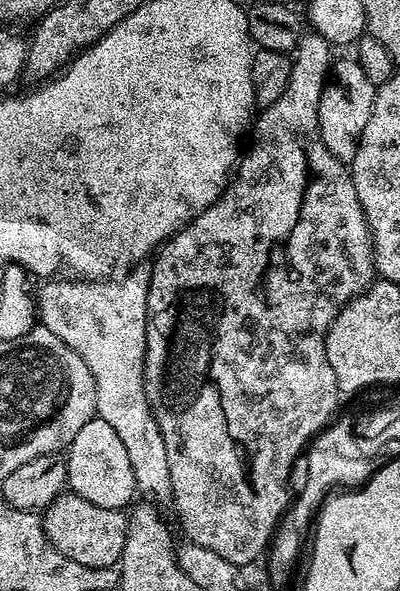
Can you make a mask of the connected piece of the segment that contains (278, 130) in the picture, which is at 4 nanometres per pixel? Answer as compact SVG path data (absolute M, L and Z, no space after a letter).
M307 31L300 36L297 47L290 54L291 70L289 71L289 83L285 83L285 91L281 91L281 99L277 99L277 103L273 103L269 107L265 107L254 118L253 128L249 133L249 141L251 137L251 146L246 146L245 152L238 158L237 164L233 170L233 180L224 189L221 196L208 207L204 213L197 215L187 225L184 225L174 237L170 238L158 250L157 256L154 258L155 266L150 266L151 282L149 283L149 291L147 292L147 330L145 331L145 361L143 363L143 386L145 387L145 395L147 402L151 408L152 415L155 416L155 422L159 428L161 439L165 441L165 455L169 463L169 479L171 480L171 501L175 505L175 513L179 516L179 525L187 532L186 540L192 545L200 545L201 547L209 547L209 551L217 551L217 555L221 555L221 559L229 559L229 563L233 563L237 567L249 567L249 559L253 559L253 553L259 549L259 519L271 519L271 517L259 517L259 515L269 515L271 511L285 511L289 505L287 499L287 480L291 477L291 468L295 465L295 460L300 460L301 454L308 448L309 442L315 437L320 430L326 429L329 422L336 416L335 408L339 405L339 397L341 398L341 390L337 383L337 375L333 371L333 367L329 367L327 352L325 351L325 339L327 338L327 328L330 327L333 319L342 311L345 305L348 305L354 297L367 292L367 288L376 280L377 274L375 271L375 256L371 250L371 232L367 226L365 213L361 211L361 203L357 199L357 191L353 191L353 179L351 178L350 168L344 162L338 159L327 150L325 143L319 134L319 104L321 103L321 95L323 87L329 80L329 74L333 64L333 46L329 44L320 33Z

